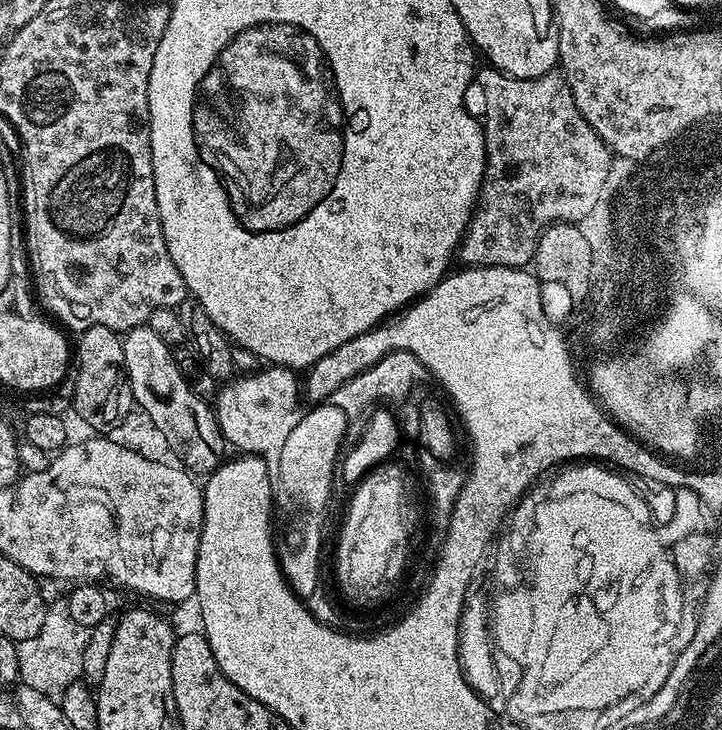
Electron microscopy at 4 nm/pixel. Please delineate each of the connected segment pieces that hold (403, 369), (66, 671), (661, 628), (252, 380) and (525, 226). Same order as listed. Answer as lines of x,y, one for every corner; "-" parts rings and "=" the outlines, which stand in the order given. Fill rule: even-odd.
409,350
388,352
377,359
374,366
360,372
348,380
329,396
329,403
334,404
344,412
348,426
345,443
353,446
363,434
364,427
378,407
390,404
386,402
400,402
408,397
412,390
428,376
427,368
419,358
=
49,607
46,618
42,622
42,630
34,634
34,638
26,638
16,645
18,652
19,683
26,688
33,688
47,696
58,698
66,690
66,686
77,683
81,679
82,650
86,650
89,629
78,626
74,618
70,618
67,607
=
584,462
579,466
565,468
568,468
565,472
557,471
555,473
557,476
553,480
545,479
543,482
537,482
521,496
518,505
519,511
524,514
532,514
538,508
546,510
546,512
540,512
540,514
546,514
546,524
537,526
533,536
534,564
532,566
531,585
525,588
516,588
516,592
520,592
520,596
516,594
516,604
500,603
494,606
496,616
500,616
500,620
496,620
496,632
500,632
500,644
504,644
504,648
508,648
508,652
512,652
512,656
516,656
516,660
520,660
520,664
524,664
524,688
520,688
522,695
516,696
516,700
520,703
522,710
534,714
552,712
552,708
582,708
582,706
586,708
588,704
586,702
580,704
580,696
578,696
580,686
584,686
584,684
578,684
578,682
588,678
586,668
592,668
592,670
600,668
604,672
610,672
610,674
614,674
612,678
622,678
620,682
624,686
642,684
649,694
657,692
662,686
662,682
666,682
670,669
674,667
674,662
678,662
678,654
682,654
682,650
686,650
693,634
689,621
688,624
684,621
686,595
682,587
679,570
672,560
669,541
665,537
664,541
655,527
644,528
644,524
639,524
629,512
620,508
620,504
611,504
609,500
597,498
592,493
591,487
588,486
591,486
595,480
603,478
605,473
596,472
596,462
=
264,366
258,372
240,374
227,381
214,397
216,421
224,436
225,445
232,447
233,444
237,448
235,450
237,453
260,456
270,466
276,466
279,462
279,454
282,453
282,446
286,443
286,438
289,437
290,432
298,424
302,415
302,407
300,408
302,384
299,379
296,381
296,376
297,373
290,368
=
484,66
475,73
474,84
484,99
484,177
468,231
460,242
458,260
464,266
524,268
533,263
536,243
548,227
564,221
581,222
597,211
596,203
605,195
600,184
607,188
610,184
614,153
582,118
574,106
574,94
570,94
570,86
559,71
533,80
513,80
494,67

